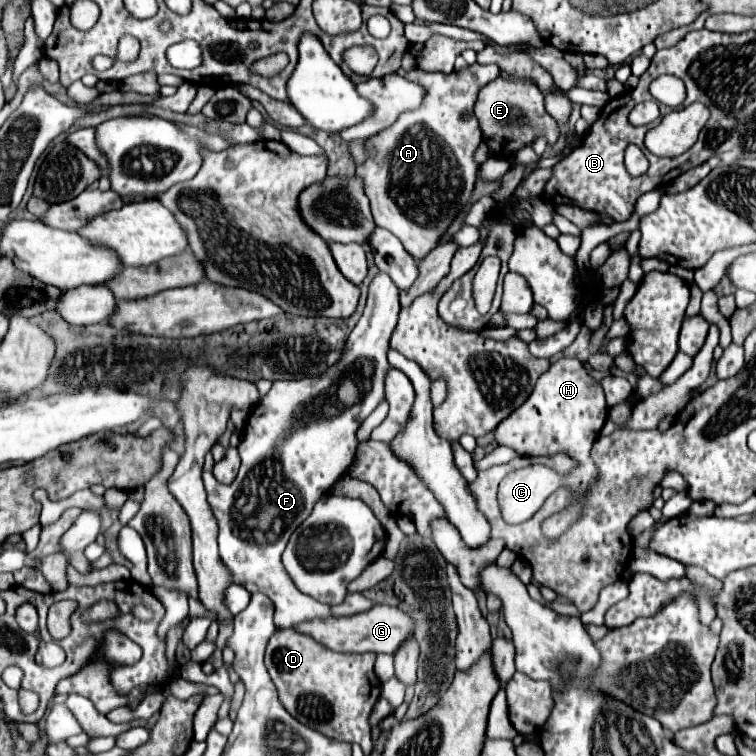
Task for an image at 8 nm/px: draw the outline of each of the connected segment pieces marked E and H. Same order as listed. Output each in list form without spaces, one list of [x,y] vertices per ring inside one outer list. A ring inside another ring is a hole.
[[[496,78],[494,82],[486,84],[480,90],[474,114],[480,122],[480,130],[488,154],[494,158],[502,158],[502,142],[504,142],[504,158],[514,160],[514,156],[522,148],[532,146],[538,138],[546,138],[550,146],[556,144],[560,138],[560,130],[554,118],[544,110],[544,96],[532,80]]]
[[[560,358],[536,382],[530,398],[514,410],[496,430],[496,442],[518,450],[522,456],[552,456],[566,452],[570,458],[584,458],[608,418],[608,402],[600,384],[594,384],[586,366],[576,358]]]

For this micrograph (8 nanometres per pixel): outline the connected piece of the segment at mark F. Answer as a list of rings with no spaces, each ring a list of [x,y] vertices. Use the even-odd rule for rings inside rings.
[[[378,272],[369,285],[366,300],[366,308],[350,332],[342,358],[330,366],[324,374],[304,378],[304,380],[280,380],[274,382],[270,392],[262,398],[262,406],[258,406],[246,424],[242,442],[237,447],[242,458],[242,466],[238,472],[238,478],[234,482],[244,482],[242,486],[224,486],[218,484],[212,476],[212,472],[202,472],[204,488],[208,494],[208,504],[212,506],[212,512],[218,520],[218,546],[220,546],[220,560],[224,566],[232,572],[232,582],[244,586],[248,592],[262,590],[270,596],[270,600],[276,606],[274,624],[278,628],[292,628],[296,624],[308,622],[308,620],[326,620],[332,618],[330,606],[302,594],[296,590],[294,582],[286,574],[282,566],[282,552],[286,548],[286,542],[290,534],[306,520],[314,504],[322,494],[326,494],[332,484],[344,474],[344,470],[350,466],[356,454],[356,432],[360,424],[366,420],[366,416],[384,400],[384,380],[390,370],[390,364],[386,360],[386,352],[390,348],[390,336],[398,322],[398,286],[390,280],[390,276]],[[256,482],[268,482],[268,486],[262,490],[246,490],[248,484]]]

